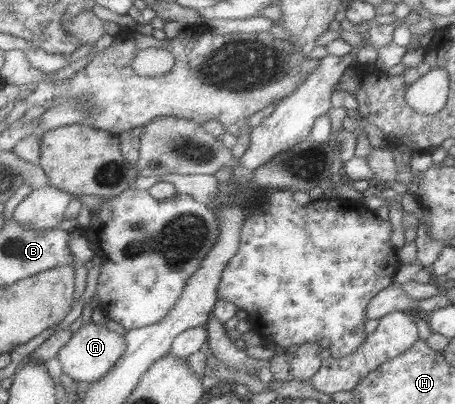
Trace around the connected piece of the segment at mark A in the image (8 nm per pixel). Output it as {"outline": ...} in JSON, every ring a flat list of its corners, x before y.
{"outline":[[92,322,86,325,84,323,80,329,75,331,74,338,60,351,59,359,66,374,78,382,92,384,106,377,116,367,128,348,127,337,108,329,106,324]]}

